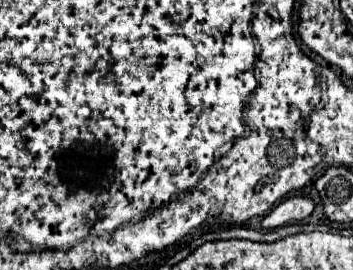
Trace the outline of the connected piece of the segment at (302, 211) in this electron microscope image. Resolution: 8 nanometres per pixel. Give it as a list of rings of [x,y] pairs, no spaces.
[[[304,196],[286,198],[264,216],[262,228],[274,230],[290,222],[304,222],[312,214],[312,210],[314,210],[314,202],[310,198],[304,198]]]

